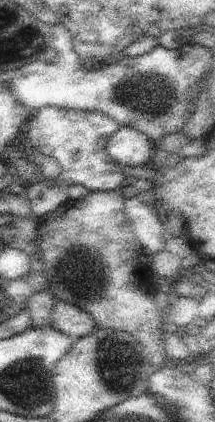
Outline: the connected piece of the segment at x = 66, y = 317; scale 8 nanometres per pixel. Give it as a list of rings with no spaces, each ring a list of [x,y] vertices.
[[[55,301],[51,311],[52,327],[73,340],[87,336],[97,328],[94,318],[78,306],[65,301]]]

